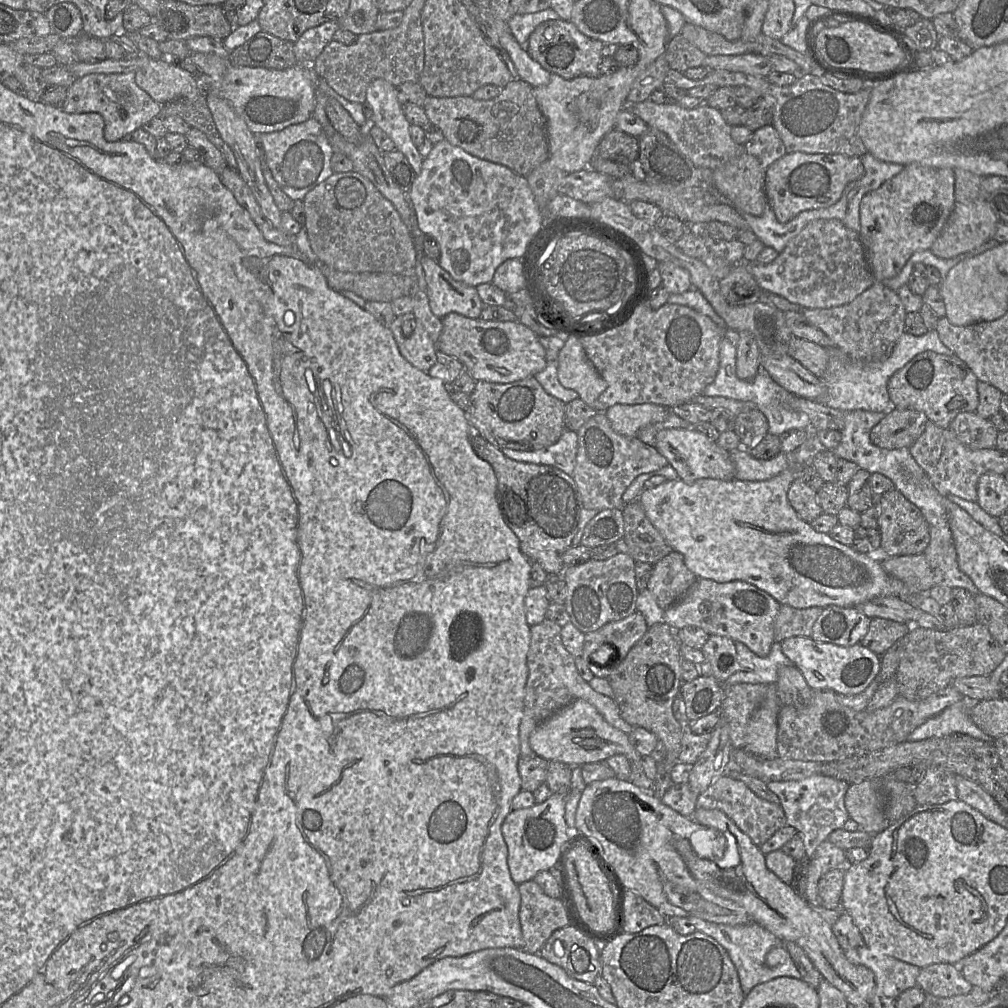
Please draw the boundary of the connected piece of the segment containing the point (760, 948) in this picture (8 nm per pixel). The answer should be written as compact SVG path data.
M688 917L689 921L696 927L696 930L703 932L718 941L728 953L733 962L741 984L744 995L757 984L767 982L776 977L787 976L801 978L800 973L790 955L776 967L768 967L765 963L765 956L775 946L784 945L783 941L773 933L754 921L742 925L726 925L709 922L698 917Z

